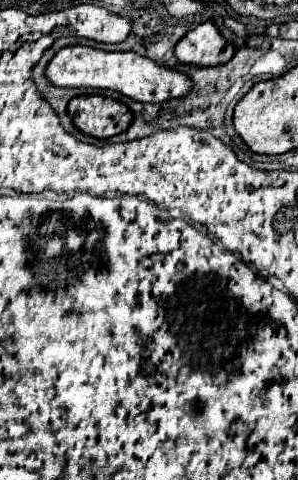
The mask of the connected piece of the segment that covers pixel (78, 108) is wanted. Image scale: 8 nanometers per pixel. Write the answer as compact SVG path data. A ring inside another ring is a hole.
M80 95L68 105L68 113L74 117L74 125L92 137L110 139L128 129L132 123L132 111L112 97Z

